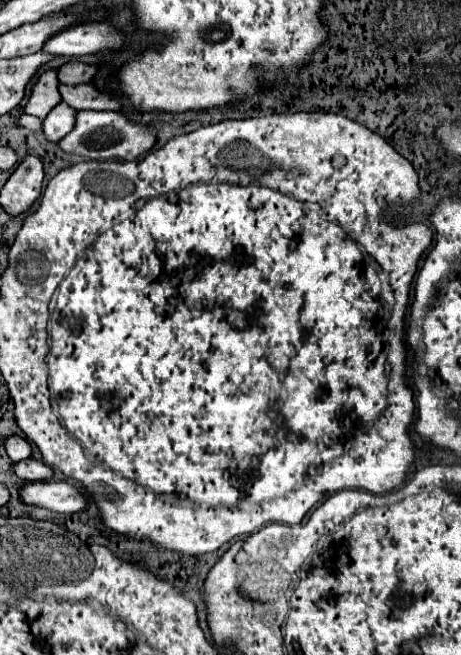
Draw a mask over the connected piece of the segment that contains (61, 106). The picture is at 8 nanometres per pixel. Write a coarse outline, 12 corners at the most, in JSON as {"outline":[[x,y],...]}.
{"outline":[[58,103],[42,121],[48,141],[58,141],[74,127],[76,111]]}

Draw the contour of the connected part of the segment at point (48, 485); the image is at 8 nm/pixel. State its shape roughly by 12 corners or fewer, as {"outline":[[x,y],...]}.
{"outline":[[66,481],[18,487],[20,501],[54,513],[86,507],[80,489]]}

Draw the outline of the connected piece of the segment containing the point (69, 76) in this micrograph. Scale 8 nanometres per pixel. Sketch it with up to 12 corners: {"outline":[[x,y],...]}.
{"outline":[[80,61],[64,63],[58,79],[64,85],[90,83],[96,67]]}

